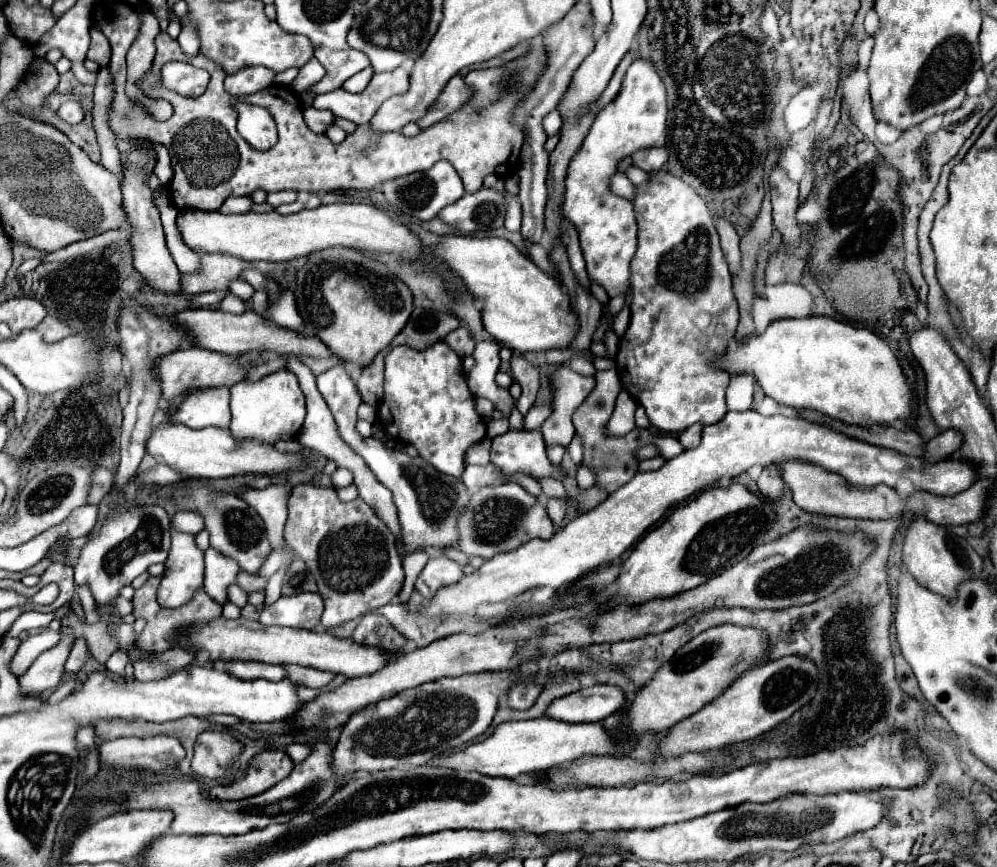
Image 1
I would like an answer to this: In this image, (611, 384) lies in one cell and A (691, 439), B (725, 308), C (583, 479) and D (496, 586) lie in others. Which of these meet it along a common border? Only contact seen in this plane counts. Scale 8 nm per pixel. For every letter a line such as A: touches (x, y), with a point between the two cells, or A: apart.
A: touches (679, 441)
B: touches (619, 377)
C: touches (591, 471)
D: touches (623, 484)

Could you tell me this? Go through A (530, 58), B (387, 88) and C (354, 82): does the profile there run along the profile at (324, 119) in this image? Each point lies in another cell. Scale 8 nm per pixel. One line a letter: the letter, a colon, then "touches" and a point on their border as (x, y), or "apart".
A: touches (307, 125)
B: touches (327, 109)
C: apart

